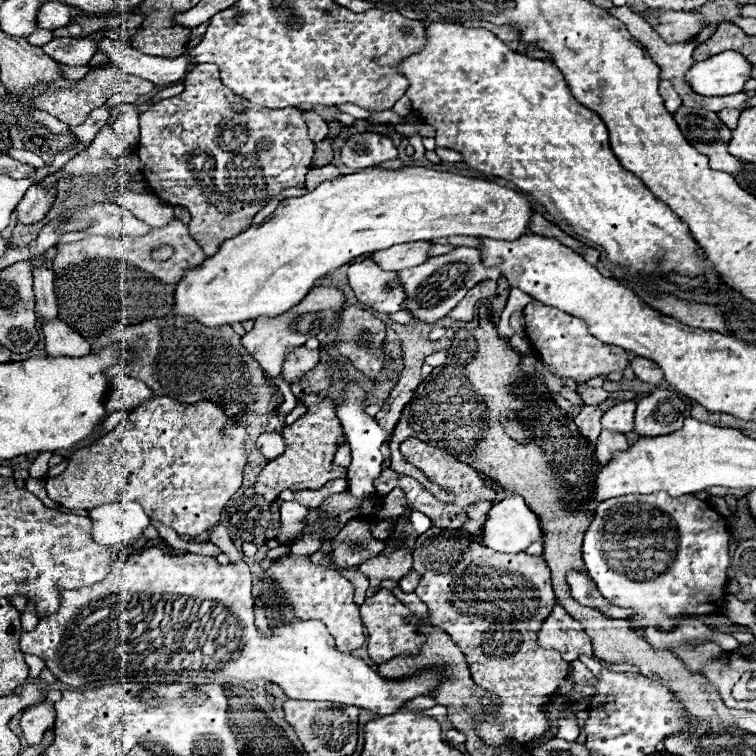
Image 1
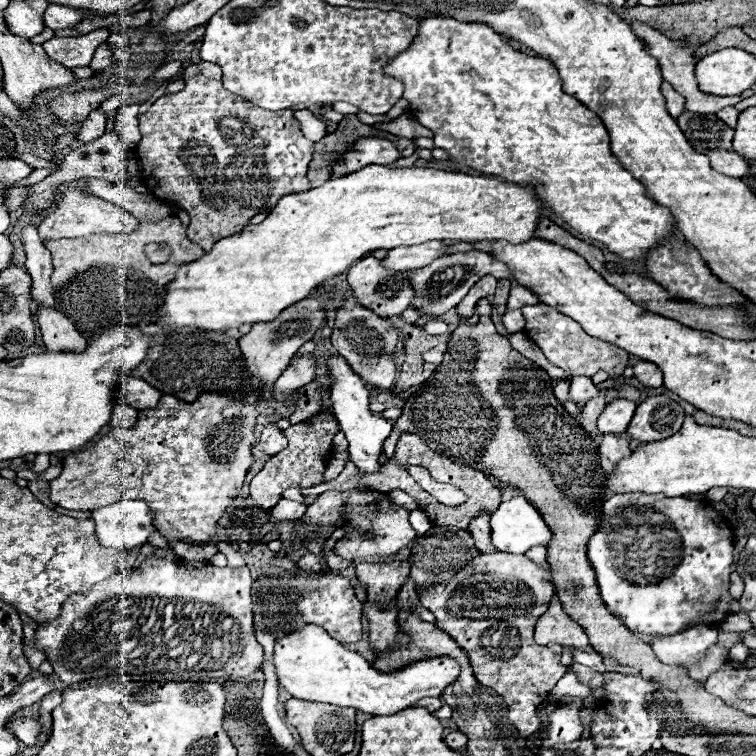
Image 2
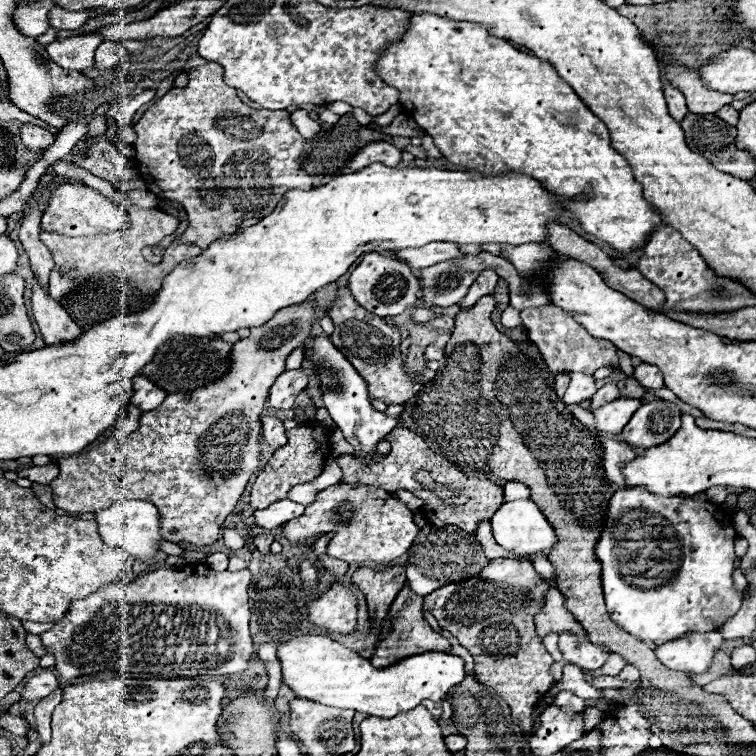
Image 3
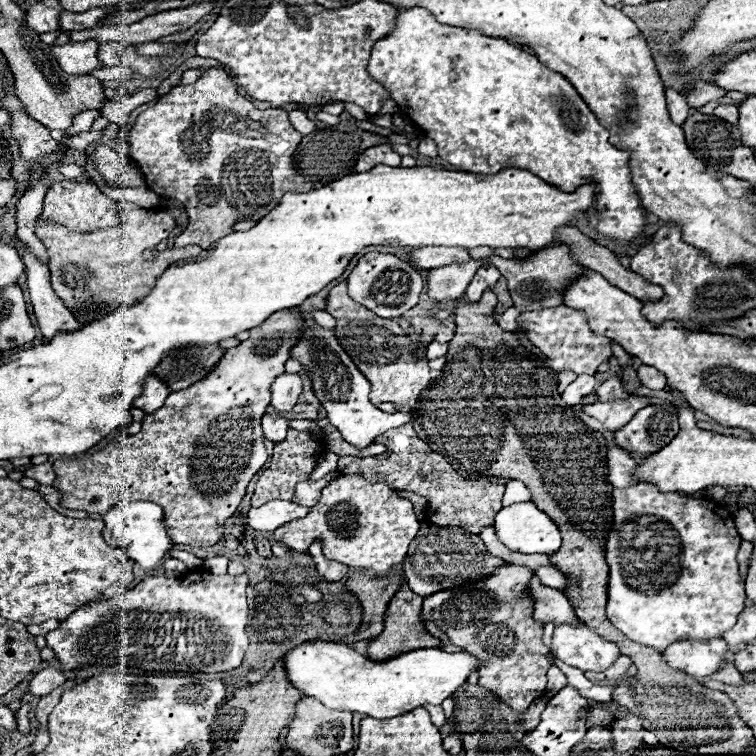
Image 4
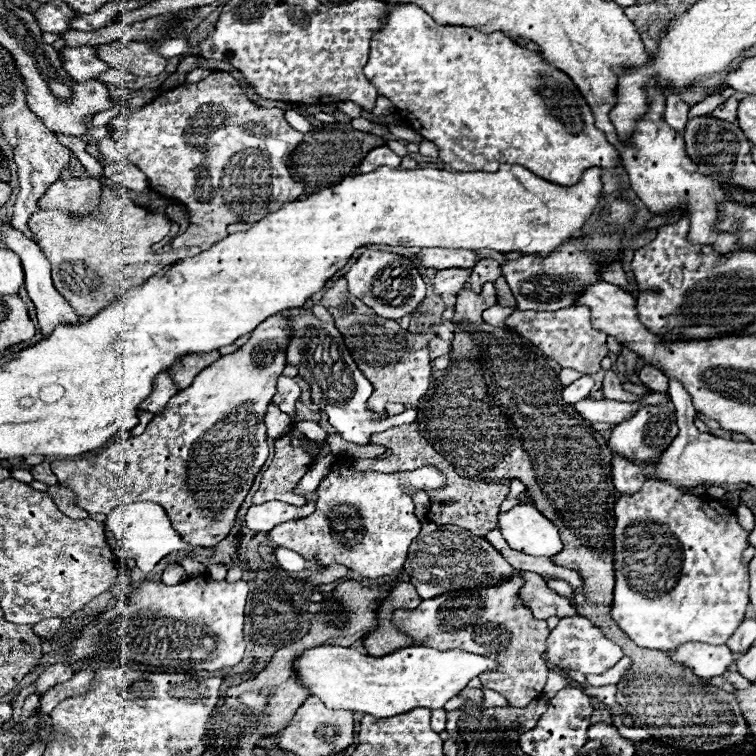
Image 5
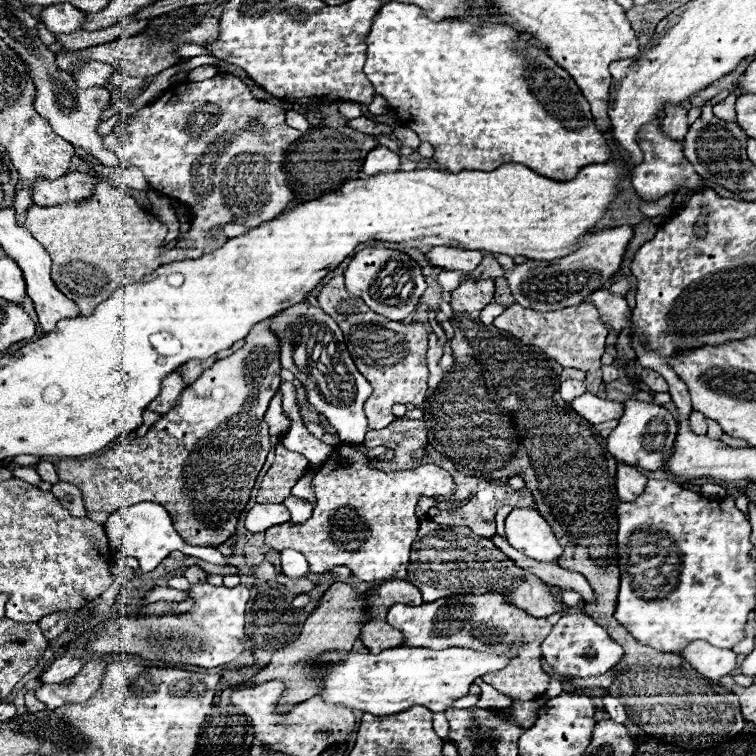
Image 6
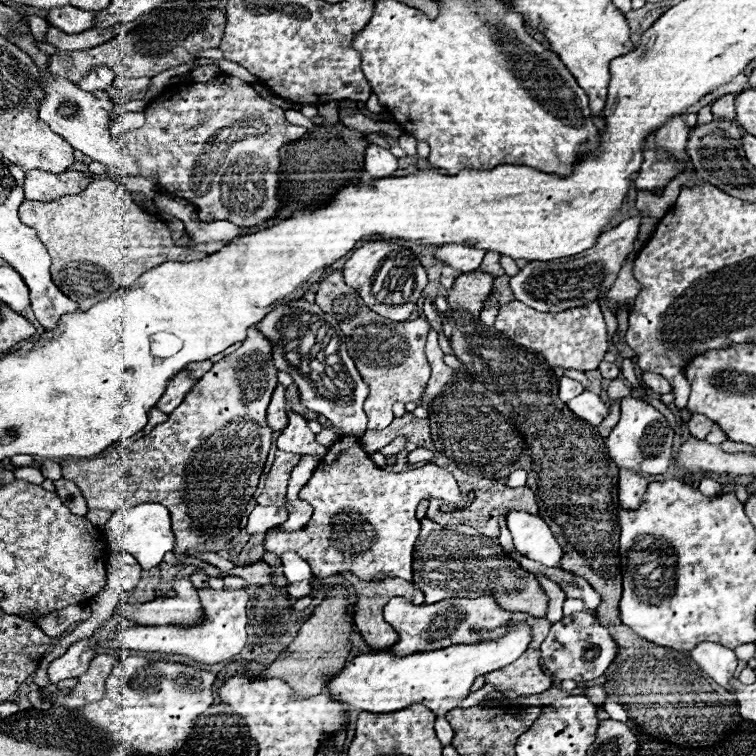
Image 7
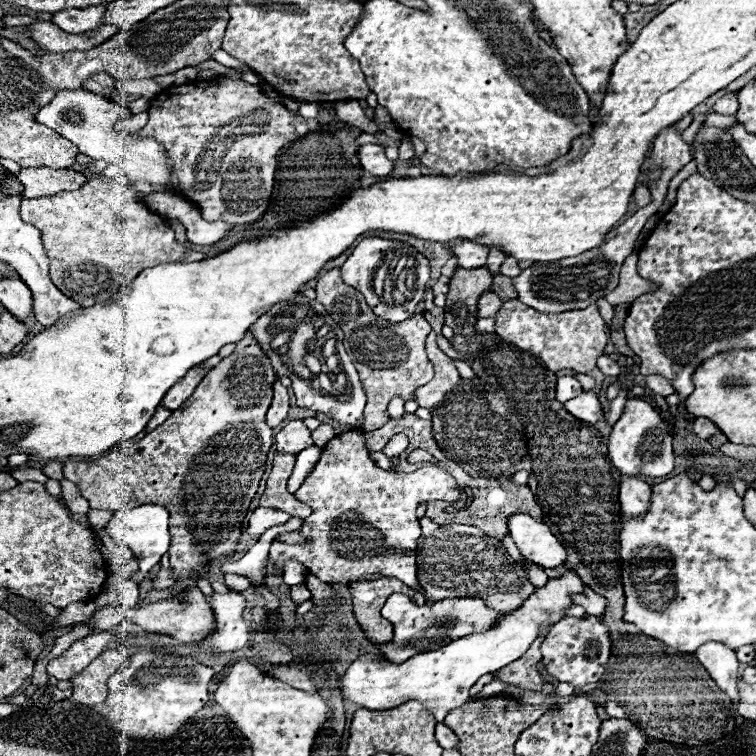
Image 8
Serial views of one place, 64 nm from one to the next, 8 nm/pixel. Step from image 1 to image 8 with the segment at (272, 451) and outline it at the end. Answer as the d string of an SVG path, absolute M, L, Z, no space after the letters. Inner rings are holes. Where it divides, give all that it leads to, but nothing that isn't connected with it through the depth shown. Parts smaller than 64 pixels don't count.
M280 380L274 382L274 398L272 398L272 404L268 408L268 416L266 416L266 422L270 428L276 428L284 422L284 418L288 416L288 410L290 410L290 404L288 404L288 392L286 388L280 384Z

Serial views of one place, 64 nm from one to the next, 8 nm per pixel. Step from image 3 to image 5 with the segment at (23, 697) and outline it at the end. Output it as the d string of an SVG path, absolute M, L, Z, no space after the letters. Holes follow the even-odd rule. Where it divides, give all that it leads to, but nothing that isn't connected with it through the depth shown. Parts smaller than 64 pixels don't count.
M52 664L48 668L44 668L38 676L38 680L34 682L36 694L44 694L48 690L48 686L56 686L62 684L66 680L70 680L74 676L74 668L68 664Z

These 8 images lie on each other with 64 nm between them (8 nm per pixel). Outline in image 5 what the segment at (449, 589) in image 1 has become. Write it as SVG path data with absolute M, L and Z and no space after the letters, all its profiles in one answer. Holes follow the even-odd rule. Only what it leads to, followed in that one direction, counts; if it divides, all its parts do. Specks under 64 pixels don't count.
M514 574L494 586L476 590L458 590L446 592L428 600L416 610L398 610L394 612L394 622L404 630L410 638L416 638L424 646L436 648L462 648L480 656L494 658L500 666L490 673L481 673L480 682L484 688L496 690L502 694L510 706L524 708L534 698L538 698L546 684L548 666L544 660L548 626L544 620L536 620L532 612L522 604L518 592L524 584L524 578ZM506 652L508 654L500 654Z

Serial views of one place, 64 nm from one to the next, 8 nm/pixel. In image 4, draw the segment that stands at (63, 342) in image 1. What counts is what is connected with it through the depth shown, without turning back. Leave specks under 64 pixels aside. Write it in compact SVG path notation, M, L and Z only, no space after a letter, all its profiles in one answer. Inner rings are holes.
M24 246L24 264L28 266L28 292L30 302L34 306L36 322L46 340L56 336L58 332L76 332L80 324L72 316L72 312L56 298L50 288L50 272L48 266L40 264L30 250Z

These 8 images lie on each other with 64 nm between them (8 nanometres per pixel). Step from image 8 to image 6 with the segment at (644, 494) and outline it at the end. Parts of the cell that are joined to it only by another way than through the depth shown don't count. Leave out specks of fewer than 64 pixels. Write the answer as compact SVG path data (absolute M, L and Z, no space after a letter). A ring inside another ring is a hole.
M618 462L616 490L618 490L619 500L622 502L636 500L644 492L646 482L648 482L648 478L636 466L628 466L624 462Z

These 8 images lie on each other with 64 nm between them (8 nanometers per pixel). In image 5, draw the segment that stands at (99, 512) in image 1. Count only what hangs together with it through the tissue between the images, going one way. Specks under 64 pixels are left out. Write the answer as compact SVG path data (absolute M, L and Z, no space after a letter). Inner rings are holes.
M132 502L126 506L118 506L106 516L104 524L110 547L116 551L124 546L124 556L134 558L142 572L152 572L154 566L172 552L198 552L202 556L210 554L208 548L192 548L186 542L182 542L180 536L172 530L164 508L154 502Z

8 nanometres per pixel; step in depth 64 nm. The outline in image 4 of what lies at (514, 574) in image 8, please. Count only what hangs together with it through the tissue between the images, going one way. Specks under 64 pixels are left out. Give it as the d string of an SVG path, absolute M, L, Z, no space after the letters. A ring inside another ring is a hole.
M424 522L418 530L418 536L412 540L410 550L404 560L406 584L412 586L412 592L420 596L434 594L436 590L460 586L464 582L476 582L476 578L488 576L496 566L502 566L500 558L492 558L486 552L484 542L478 534L470 534L458 526L436 526ZM534 576L530 582L530 594L536 598L534 618L538 622L544 622L544 624L554 622L554 626L562 626L562 624L580 626L580 620L576 618L564 592L556 590L556 588L542 586L540 580Z

